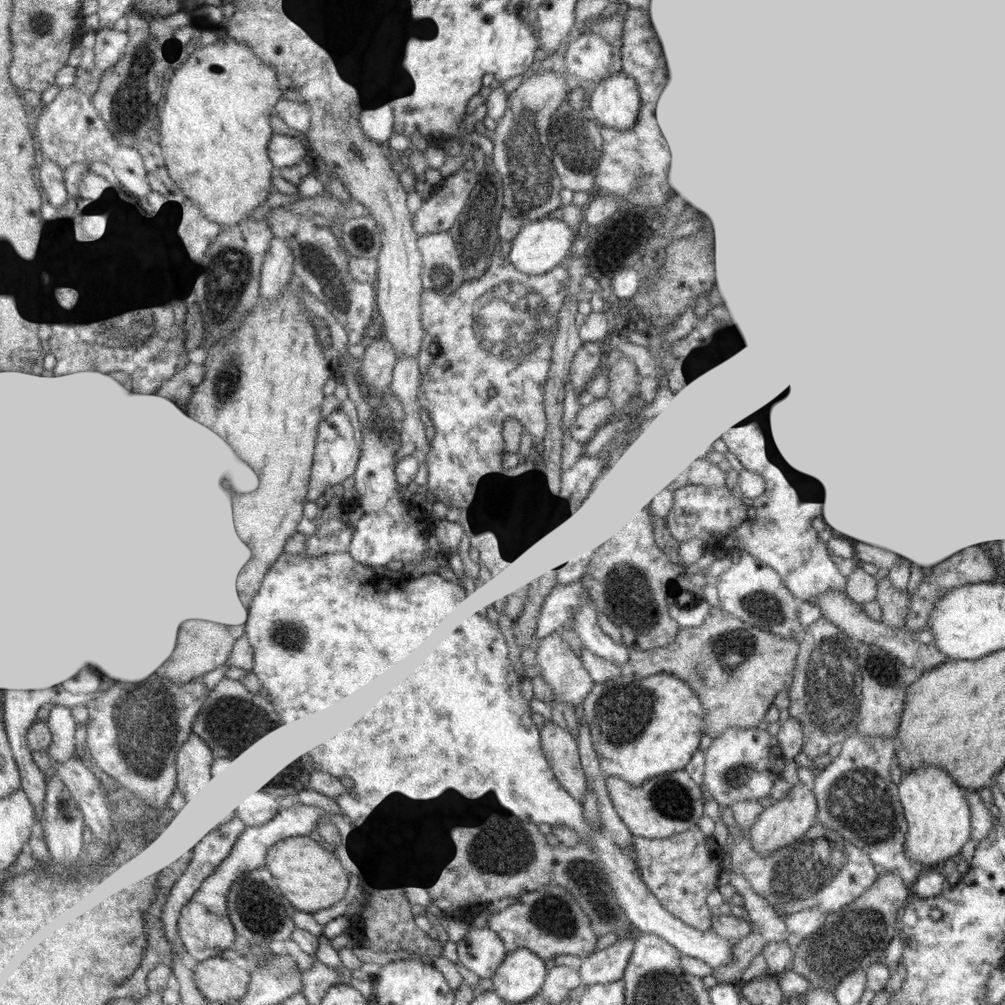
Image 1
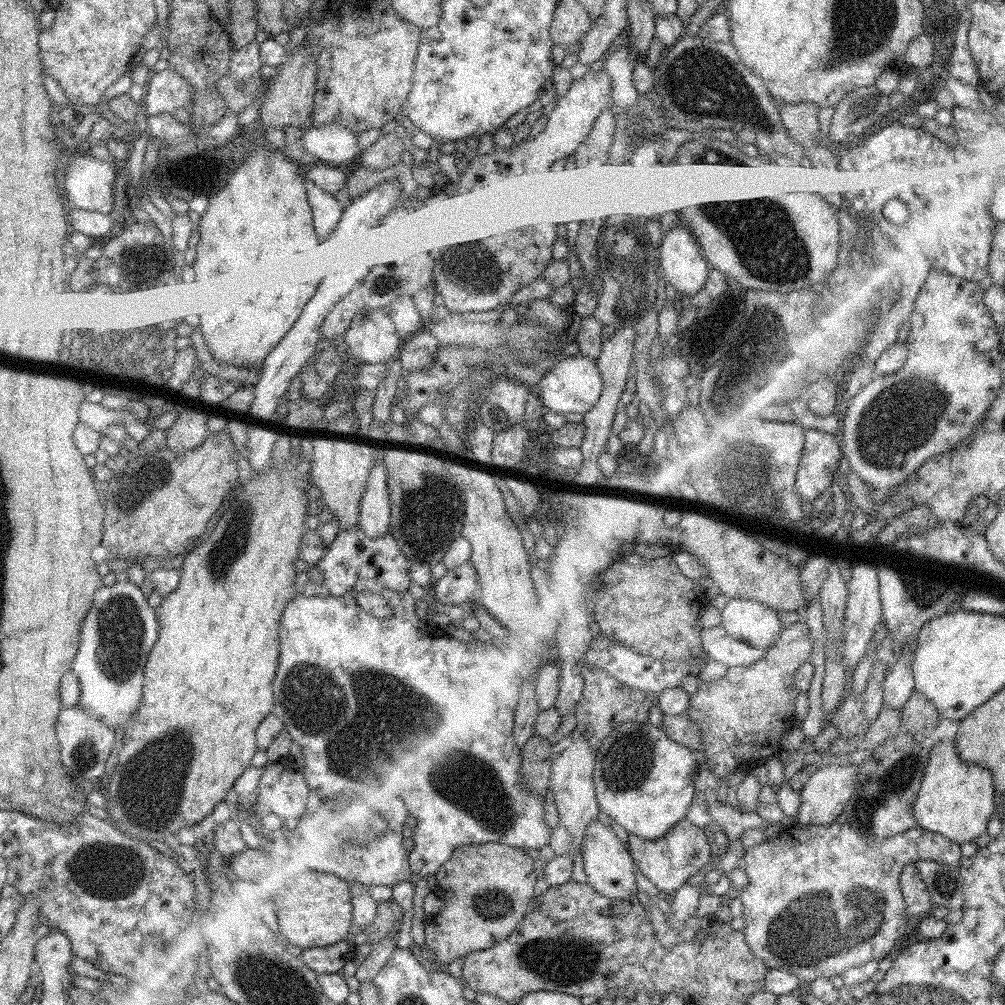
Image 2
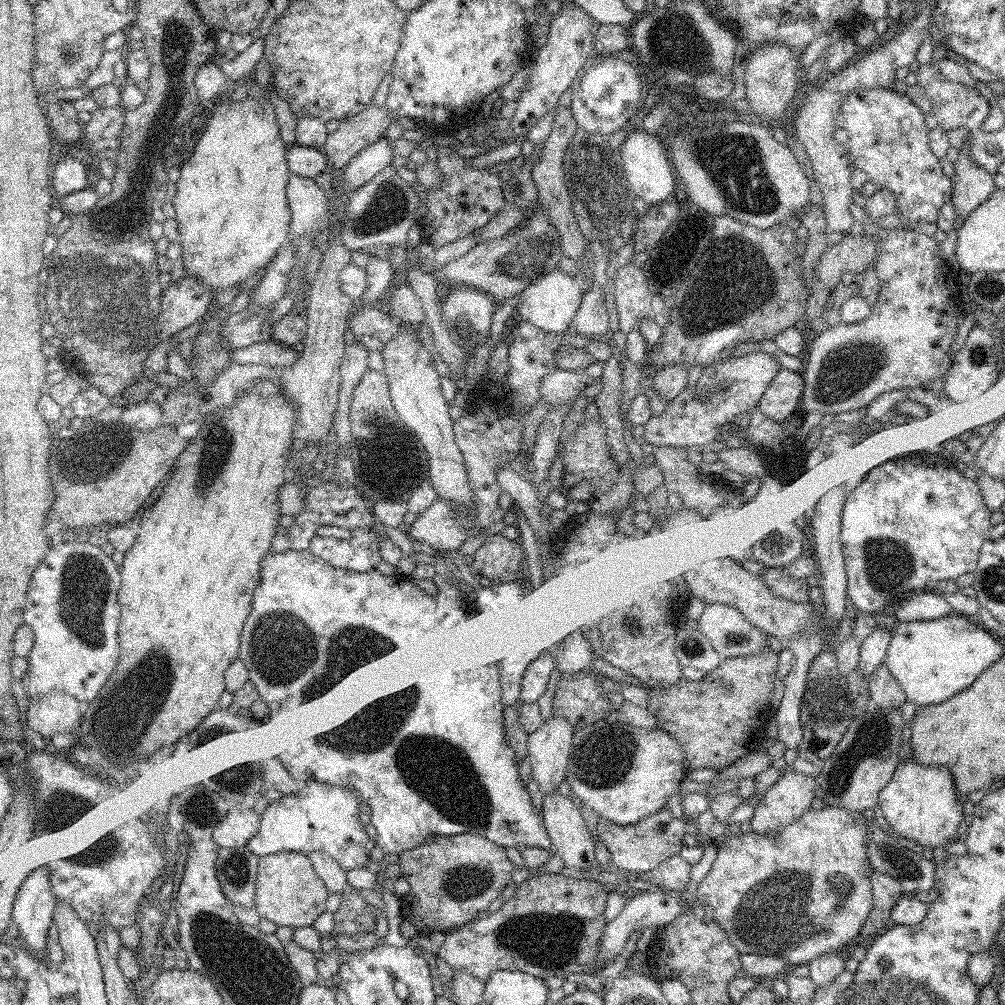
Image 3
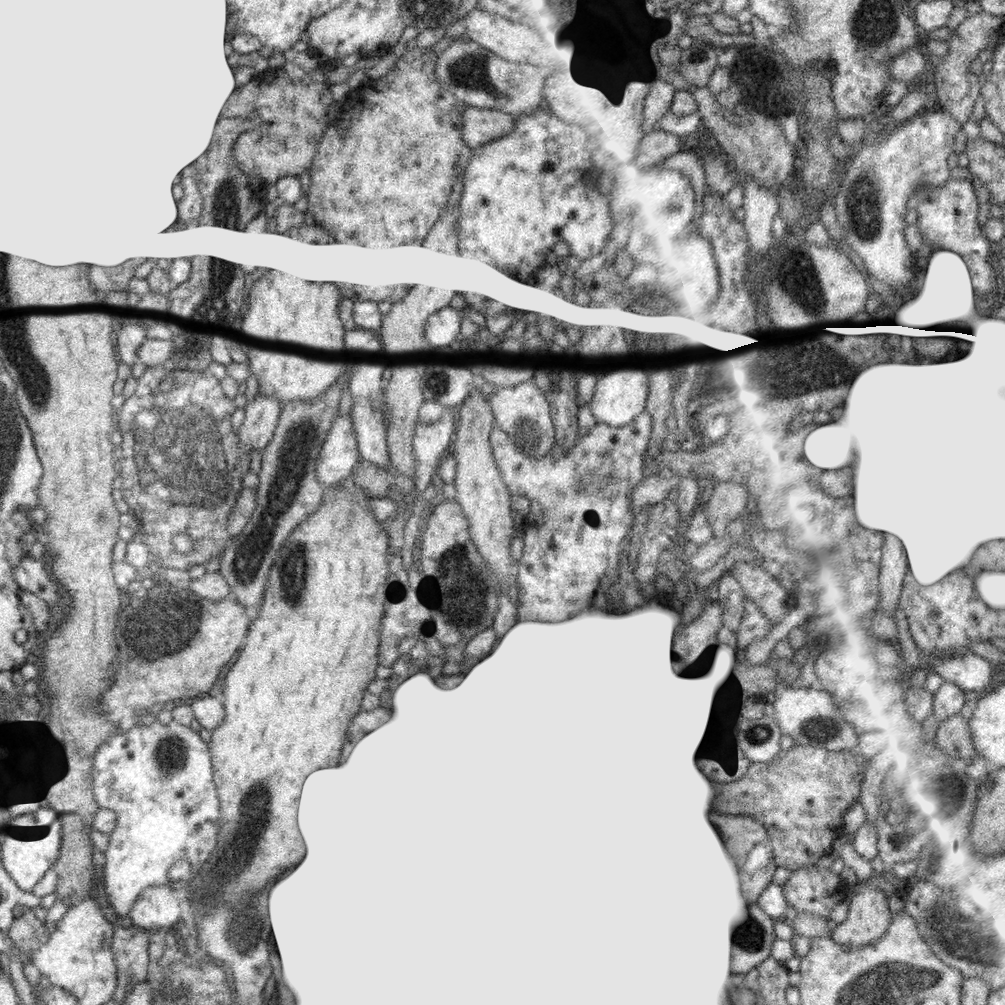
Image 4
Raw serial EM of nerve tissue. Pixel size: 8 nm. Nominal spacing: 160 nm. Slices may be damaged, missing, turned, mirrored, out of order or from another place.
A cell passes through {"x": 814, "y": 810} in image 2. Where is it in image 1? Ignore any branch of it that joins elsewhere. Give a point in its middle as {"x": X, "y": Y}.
{"x": 785, "y": 821}

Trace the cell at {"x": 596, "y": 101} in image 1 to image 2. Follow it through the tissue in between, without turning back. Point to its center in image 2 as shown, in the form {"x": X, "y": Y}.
{"x": 683, "y": 266}

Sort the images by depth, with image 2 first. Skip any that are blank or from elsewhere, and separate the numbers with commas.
2, 3, 4, 1

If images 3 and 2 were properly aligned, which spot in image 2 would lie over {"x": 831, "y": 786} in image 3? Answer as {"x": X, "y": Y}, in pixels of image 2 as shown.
{"x": 860, "y": 794}

